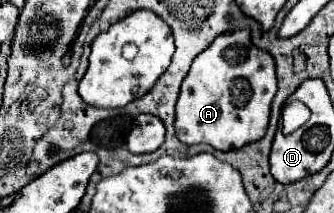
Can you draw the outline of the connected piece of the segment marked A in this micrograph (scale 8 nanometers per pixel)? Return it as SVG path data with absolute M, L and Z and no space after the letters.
M248 28L222 34L194 58L182 82L176 102L176 136L184 144L204 142L224 152L242 148L266 134L274 94L276 64L272 54L252 44Z

